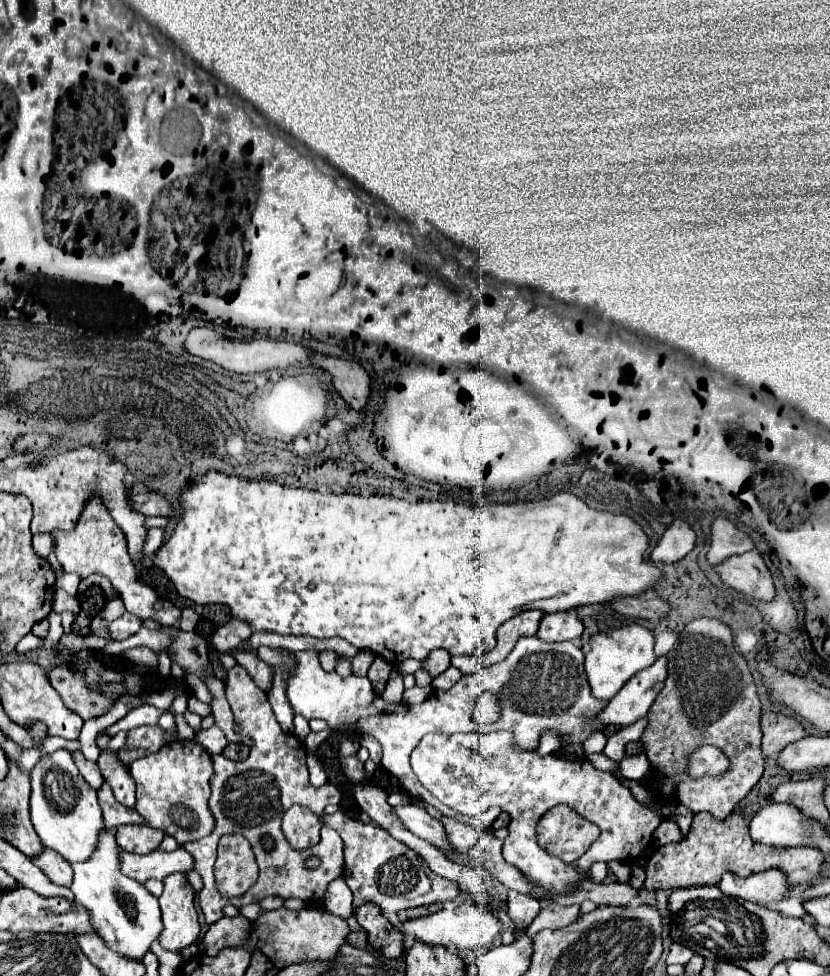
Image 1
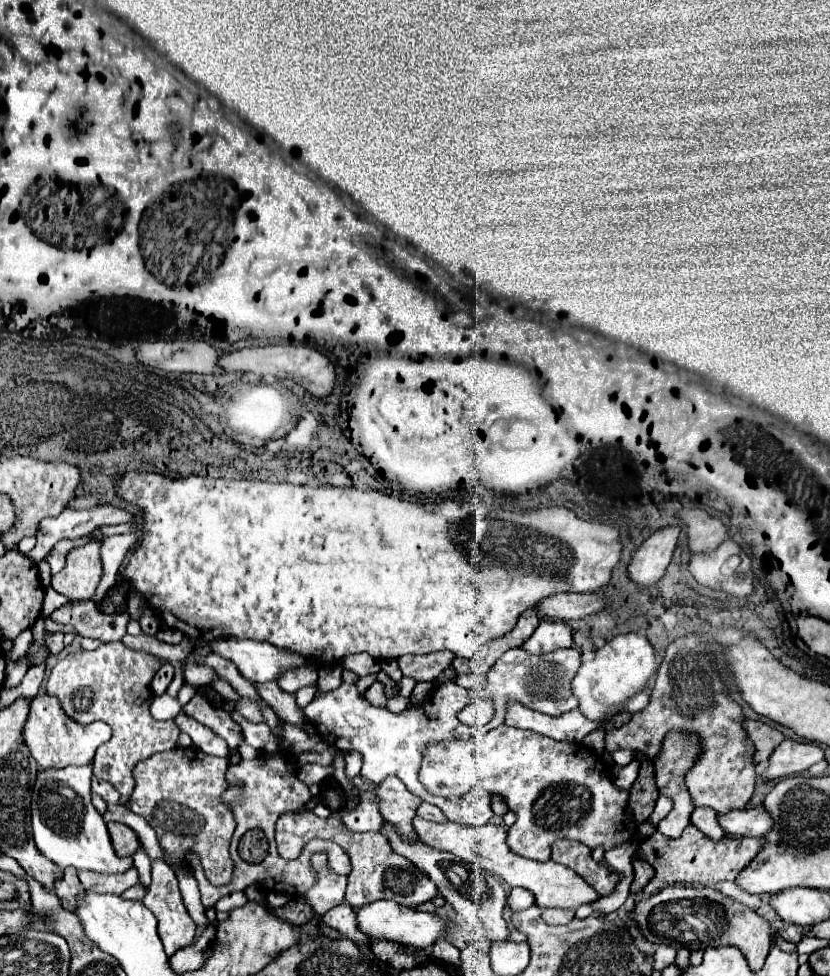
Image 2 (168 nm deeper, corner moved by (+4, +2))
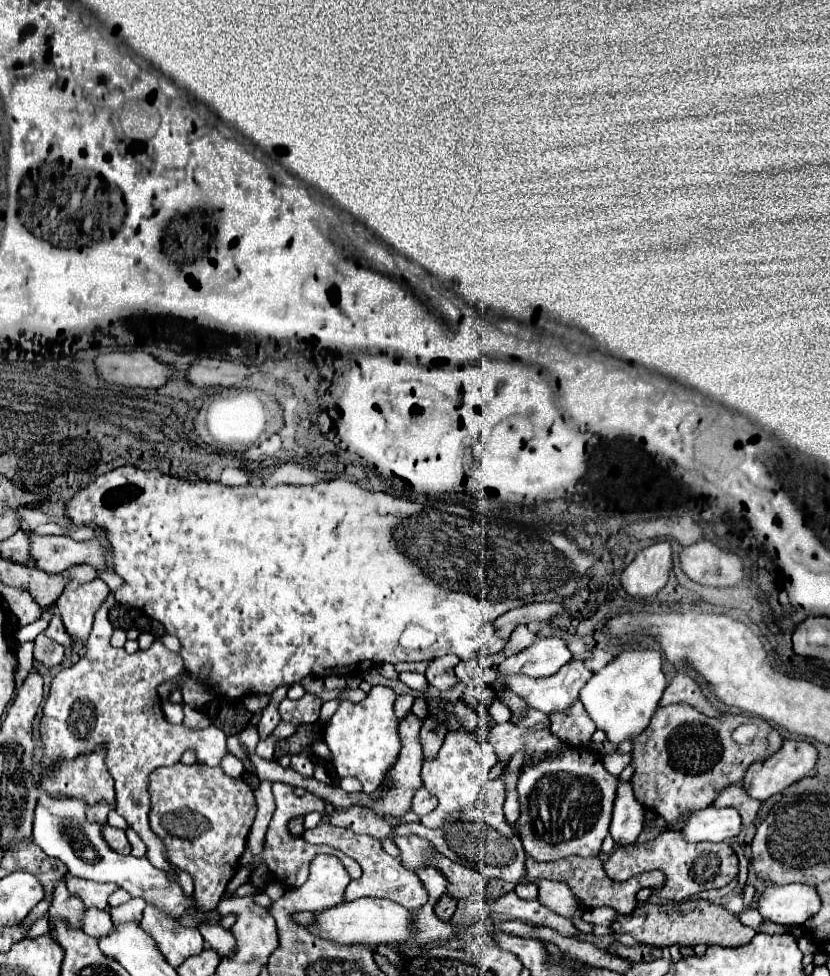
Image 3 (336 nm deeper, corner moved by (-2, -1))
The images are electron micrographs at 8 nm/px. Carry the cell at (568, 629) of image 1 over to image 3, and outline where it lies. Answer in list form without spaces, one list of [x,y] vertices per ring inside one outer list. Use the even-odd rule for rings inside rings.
[[[548,636],[548,638],[538,638],[532,646],[526,650],[512,654],[500,664],[500,676],[492,684],[494,690],[504,688],[504,676],[518,672],[526,674],[532,678],[544,678],[556,674],[566,662],[572,660],[572,654],[566,646],[566,642],[558,636]]]

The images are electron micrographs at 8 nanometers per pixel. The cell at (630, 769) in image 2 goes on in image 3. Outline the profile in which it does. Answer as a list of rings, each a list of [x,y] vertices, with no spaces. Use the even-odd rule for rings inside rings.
[[[620,780],[614,802],[614,816],[610,824],[610,836],[618,846],[626,846],[636,840],[642,828],[644,828],[644,806],[636,800],[632,784]]]

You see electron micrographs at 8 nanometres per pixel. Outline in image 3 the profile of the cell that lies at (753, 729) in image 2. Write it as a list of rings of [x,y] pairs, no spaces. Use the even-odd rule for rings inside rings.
[[[672,704],[658,708],[650,726],[634,738],[634,776],[630,782],[638,802],[662,816],[670,830],[678,830],[684,814],[708,808],[724,786],[742,782],[754,762],[770,758],[780,746],[780,734],[762,718],[736,714],[708,718],[692,706]]]

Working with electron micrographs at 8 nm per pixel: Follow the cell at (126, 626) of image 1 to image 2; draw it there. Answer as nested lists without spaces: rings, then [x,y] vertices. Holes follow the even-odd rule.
[[[66,603],[64,607],[56,609],[50,619],[58,625],[72,625],[76,635],[90,639],[98,639],[102,643],[120,641],[126,635],[128,613],[122,615],[104,615],[96,611],[94,603]]]

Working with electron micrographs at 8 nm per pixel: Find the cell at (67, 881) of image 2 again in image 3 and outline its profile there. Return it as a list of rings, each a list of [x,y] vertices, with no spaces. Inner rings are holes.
[[[84,908],[84,926],[82,930],[94,938],[100,938],[112,930],[112,918],[106,910]]]

